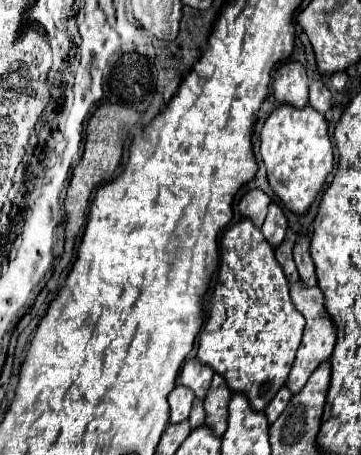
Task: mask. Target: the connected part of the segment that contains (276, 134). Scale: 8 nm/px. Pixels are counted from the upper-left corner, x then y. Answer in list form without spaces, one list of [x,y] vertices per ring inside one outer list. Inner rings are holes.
[[[277,106],[261,130],[261,158],[267,168],[267,180],[283,206],[293,214],[305,214],[321,192],[327,176],[333,172],[333,146],[327,132],[327,120],[309,106]]]

